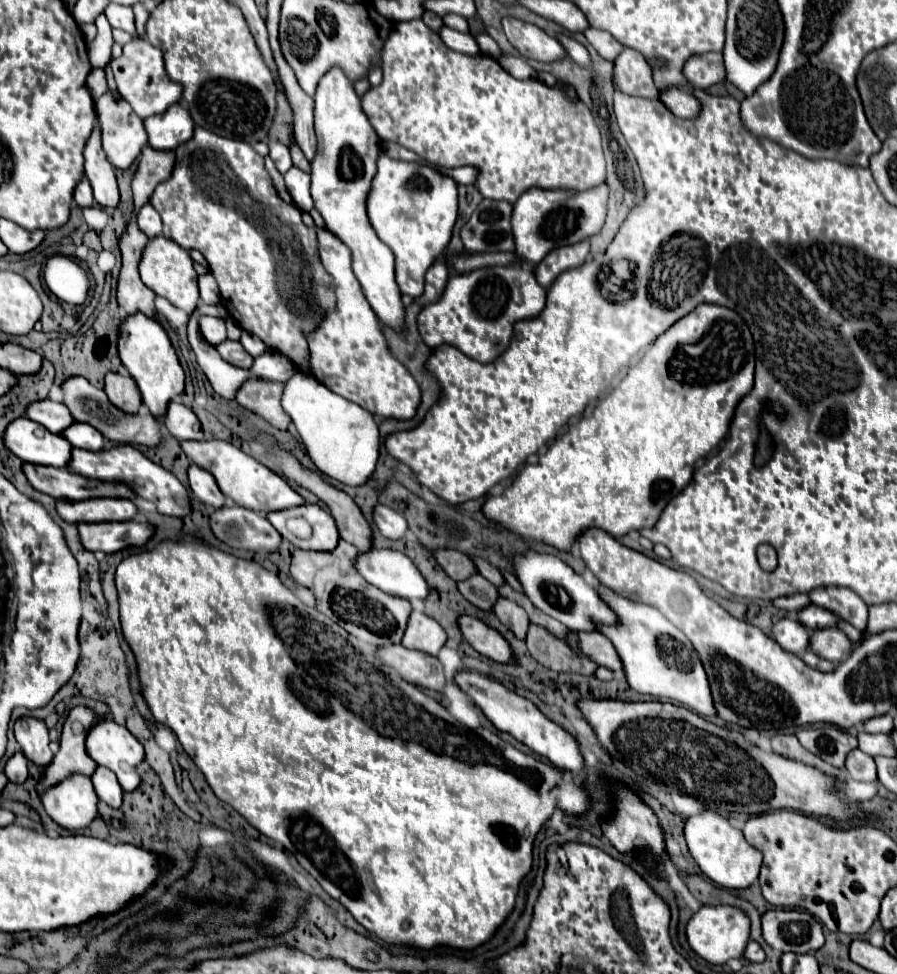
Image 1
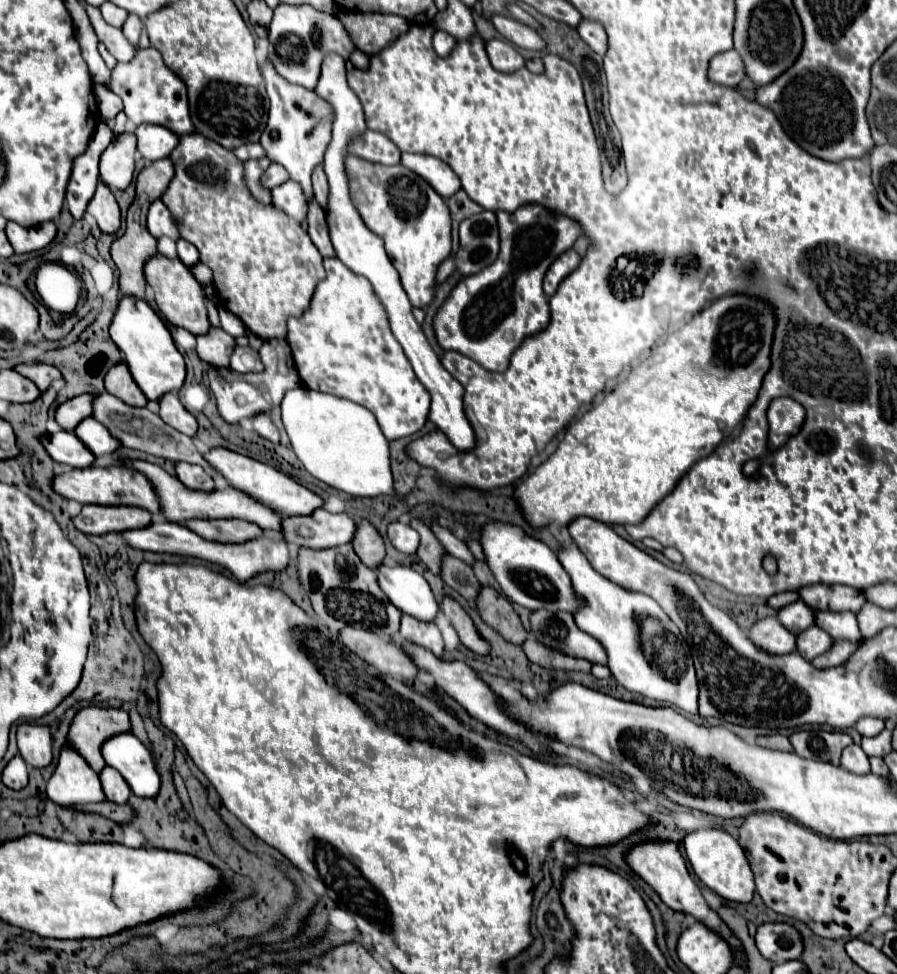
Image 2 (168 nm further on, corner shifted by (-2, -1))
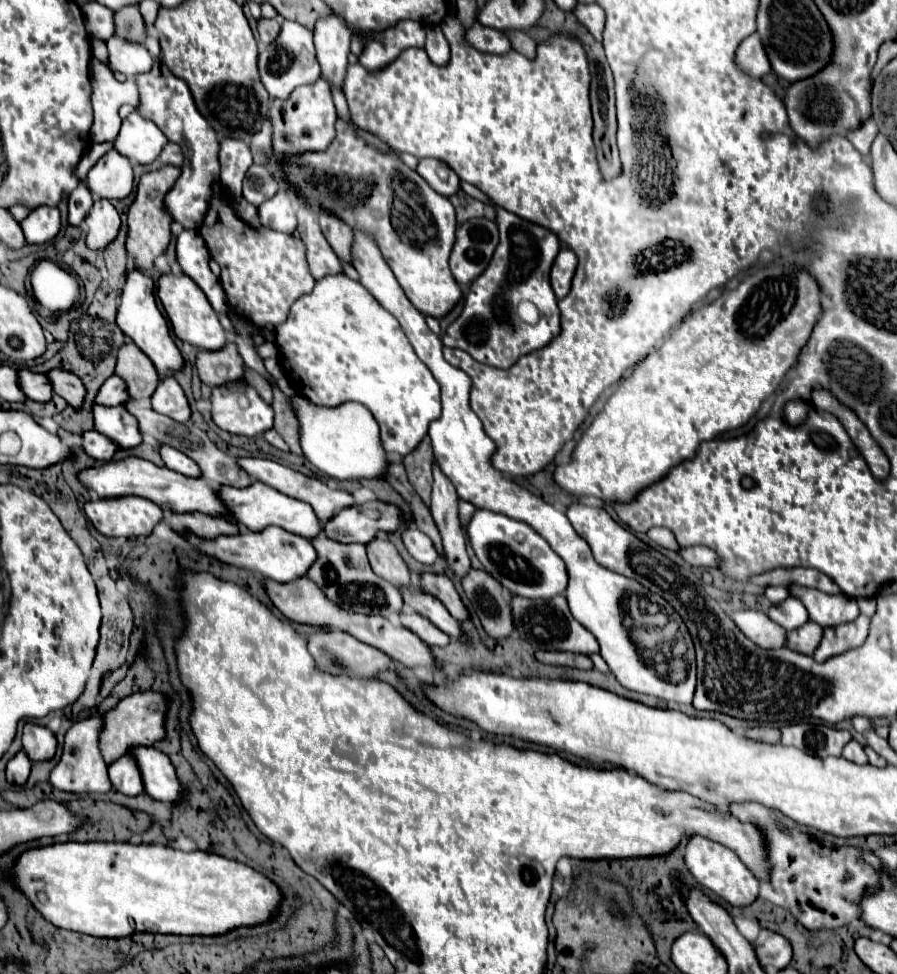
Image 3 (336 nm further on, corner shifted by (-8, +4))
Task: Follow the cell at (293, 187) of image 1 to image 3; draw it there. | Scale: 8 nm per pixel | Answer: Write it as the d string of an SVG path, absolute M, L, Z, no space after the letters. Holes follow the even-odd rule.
M283 189L269 201L261 203L257 207L257 213L259 213L259 223L267 229L281 231L281 233L293 233L297 227L295 205Z

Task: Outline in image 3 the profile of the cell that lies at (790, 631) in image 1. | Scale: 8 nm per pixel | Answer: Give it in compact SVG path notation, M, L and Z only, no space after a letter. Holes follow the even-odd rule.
M743 609L733 611L729 617L735 621L741 633L749 637L755 645L763 649L779 649L785 645L785 631L781 629L781 625L769 621L769 617L763 611Z

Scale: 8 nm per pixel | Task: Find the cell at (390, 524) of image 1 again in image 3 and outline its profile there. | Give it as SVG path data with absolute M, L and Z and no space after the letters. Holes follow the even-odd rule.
M407 527L403 531L403 543L407 547L407 551L411 553L413 559L417 559L419 563L425 563L425 565L433 565L439 557L437 549L433 547L431 539L421 533L417 527Z

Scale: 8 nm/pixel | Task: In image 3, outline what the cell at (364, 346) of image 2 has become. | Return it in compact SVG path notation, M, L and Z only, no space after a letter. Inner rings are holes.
M345 273L323 277L315 283L311 293L293 303L287 321L275 329L275 345L295 393L323 407L337 407L347 401L365 405L377 419L381 445L387 455L409 455L427 435L429 423L441 415L437 381L433 381L429 369L415 355L399 321L385 313L385 309L365 293L365 287L359 285L359 281L349 279Z

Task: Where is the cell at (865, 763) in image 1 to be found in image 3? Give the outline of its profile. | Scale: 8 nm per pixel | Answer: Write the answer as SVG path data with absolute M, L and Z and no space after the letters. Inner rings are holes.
M849 741L849 743L845 745L843 757L845 757L847 761L857 763L857 765L865 765L865 763L867 763L867 755L865 755L863 747L861 747L857 741Z

